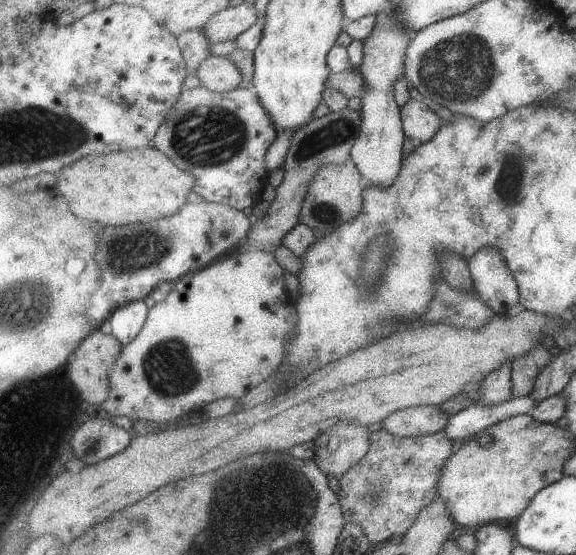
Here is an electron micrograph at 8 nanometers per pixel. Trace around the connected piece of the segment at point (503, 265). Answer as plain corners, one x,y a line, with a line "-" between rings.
497,246
479,250
469,259
474,287
481,299
500,315
521,304
519,284

